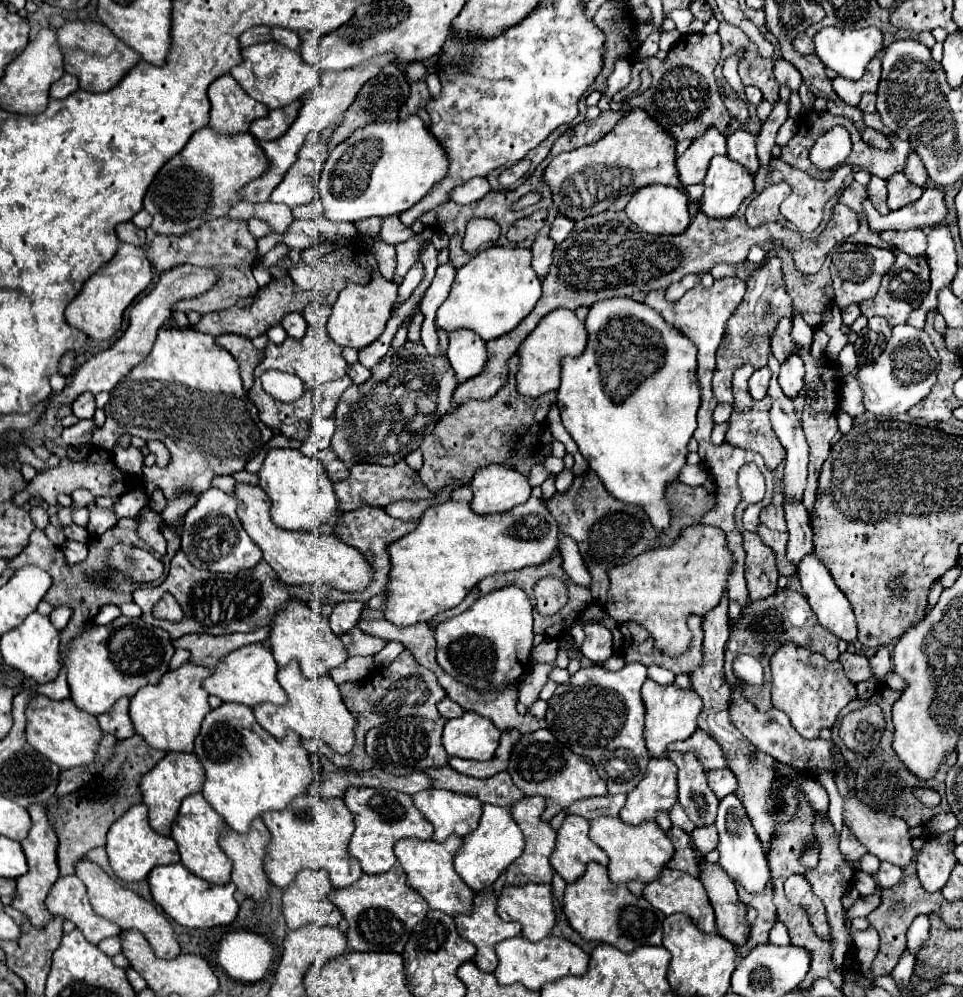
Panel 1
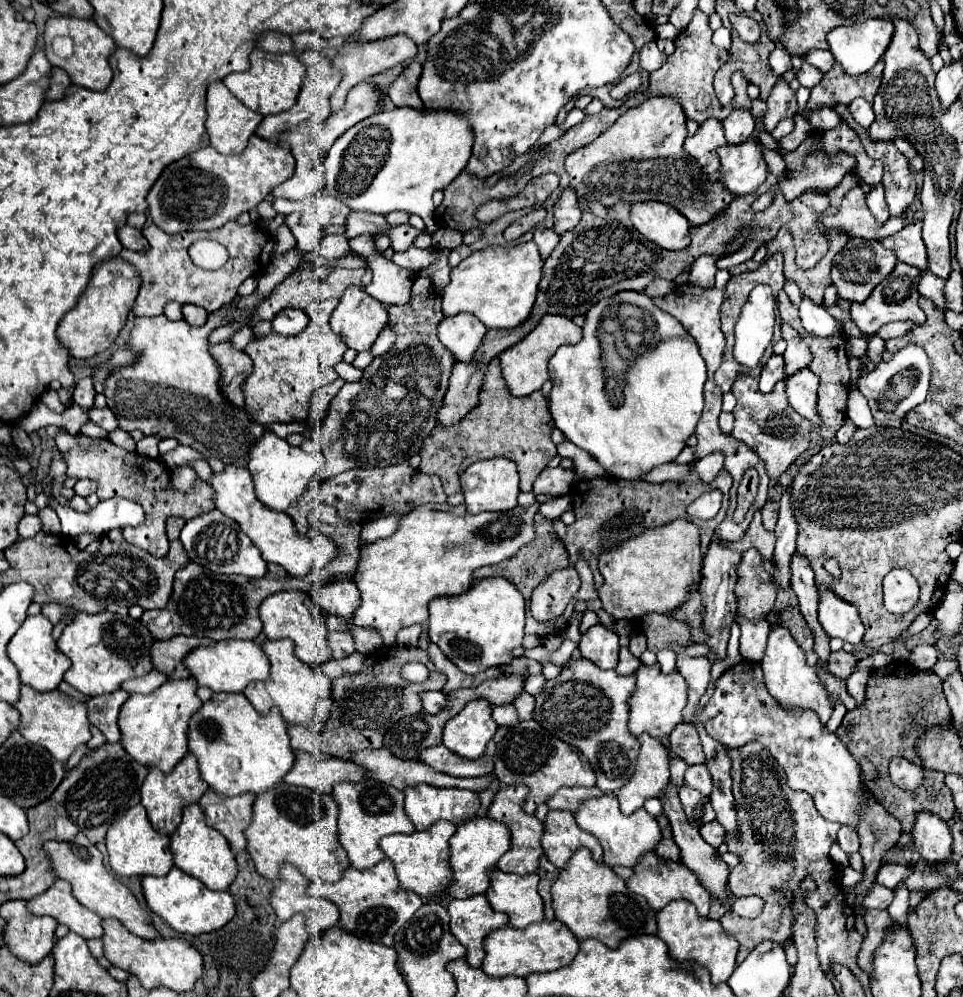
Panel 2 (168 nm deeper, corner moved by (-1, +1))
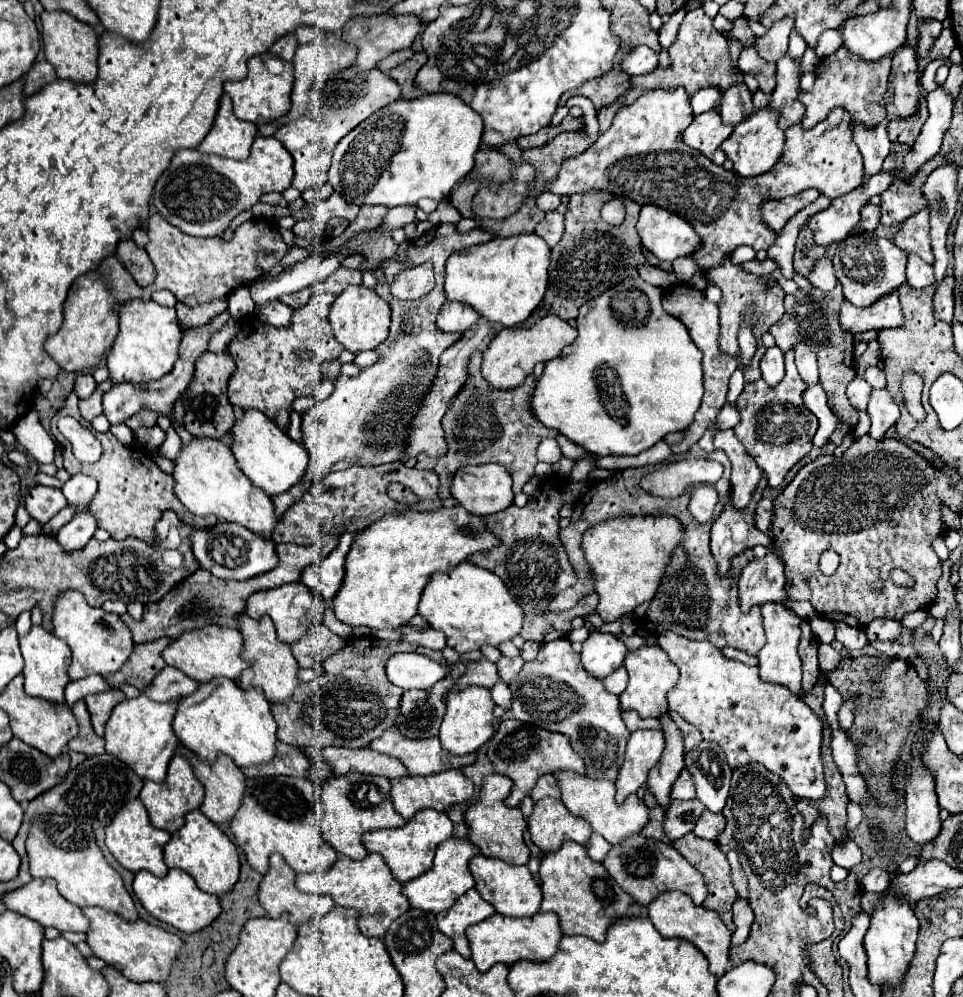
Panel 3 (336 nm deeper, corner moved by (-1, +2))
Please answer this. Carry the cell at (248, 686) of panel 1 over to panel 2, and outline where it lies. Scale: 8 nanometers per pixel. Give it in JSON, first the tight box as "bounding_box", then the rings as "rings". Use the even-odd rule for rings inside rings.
{"bounding_box":[186,641,270,693],"rings":[[[216,641],[214,645],[200,645],[186,655],[186,669],[196,679],[198,685],[210,687],[214,693],[228,691],[228,693],[240,693],[250,681],[264,681],[270,673],[270,661],[262,653],[260,645],[256,641]]]}

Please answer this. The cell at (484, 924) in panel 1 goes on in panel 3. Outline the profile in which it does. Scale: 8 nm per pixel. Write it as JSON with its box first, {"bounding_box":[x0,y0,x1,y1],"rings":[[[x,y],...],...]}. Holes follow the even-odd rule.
{"bounding_box":[438,888,496,958],"rings":[[[470,888],[464,896],[456,900],[456,904],[444,912],[440,912],[438,918],[438,928],[454,940],[454,948],[464,956],[470,958],[470,944],[466,938],[466,928],[494,916],[496,910],[488,902],[480,898],[476,888]]]}

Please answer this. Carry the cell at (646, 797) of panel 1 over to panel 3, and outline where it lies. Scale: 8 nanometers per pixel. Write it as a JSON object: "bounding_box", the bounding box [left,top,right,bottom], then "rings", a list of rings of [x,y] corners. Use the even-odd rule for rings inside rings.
{"bounding_box":[616,730,664,804],"rings":[[[636,730],[630,734],[624,764],[616,782],[616,802],[622,804],[630,794],[646,784],[648,772],[658,764],[664,750],[664,734],[660,730]]]}

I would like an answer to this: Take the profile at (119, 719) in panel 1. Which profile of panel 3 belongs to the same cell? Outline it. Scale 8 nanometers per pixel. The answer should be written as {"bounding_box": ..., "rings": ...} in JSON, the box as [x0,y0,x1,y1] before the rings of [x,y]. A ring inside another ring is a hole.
{"bounding_box":[84,688,124,736],"rings":[[[116,688],[112,690],[106,690],[106,692],[98,692],[98,694],[90,694],[84,698],[86,700],[86,706],[88,706],[88,712],[92,716],[92,726],[94,726],[94,732],[98,736],[104,736],[104,726],[110,718],[110,712],[116,704],[120,704],[124,700],[124,694]]]}

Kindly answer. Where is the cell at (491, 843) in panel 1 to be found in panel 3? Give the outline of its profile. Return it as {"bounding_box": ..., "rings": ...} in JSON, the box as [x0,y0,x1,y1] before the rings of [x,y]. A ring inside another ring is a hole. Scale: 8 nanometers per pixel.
{"bounding_box":[402,838,480,914],"rings":[[[448,838],[446,842],[442,842],[442,846],[438,846],[436,850],[436,858],[434,858],[434,866],[432,870],[428,870],[426,874],[422,874],[420,878],[410,880],[402,894],[406,894],[406,898],[410,900],[412,908],[420,908],[420,910],[430,910],[434,914],[448,910],[450,906],[454,906],[454,902],[470,888],[474,888],[474,878],[470,874],[470,860],[474,856],[478,856],[480,850],[474,846],[474,842],[470,842],[468,838]]]}

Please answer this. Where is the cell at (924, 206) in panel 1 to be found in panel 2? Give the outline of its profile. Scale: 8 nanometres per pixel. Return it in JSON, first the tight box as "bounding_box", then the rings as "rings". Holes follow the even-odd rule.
{"bounding_box":[822,185,905,239],"rings":[[[860,185],[852,187],[838,209],[836,215],[826,215],[822,219],[826,231],[830,229],[844,229],[848,237],[862,237],[862,239],[884,239],[888,235],[898,233],[905,226],[904,213],[897,217],[890,217],[886,223],[878,223],[868,207],[866,207],[866,195]]]}

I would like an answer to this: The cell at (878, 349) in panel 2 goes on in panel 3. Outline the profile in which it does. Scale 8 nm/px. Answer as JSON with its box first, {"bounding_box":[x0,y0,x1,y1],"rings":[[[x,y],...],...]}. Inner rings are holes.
{"bounding_box":[864,366,886,388],"rings":[[[868,366],[864,372],[864,380],[872,386],[872,388],[884,388],[886,386],[886,378],[884,378],[884,370],[878,366]]]}

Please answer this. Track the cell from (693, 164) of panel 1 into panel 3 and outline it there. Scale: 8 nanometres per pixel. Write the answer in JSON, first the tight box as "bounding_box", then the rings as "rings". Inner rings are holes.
{"bounding_box":[684,110,732,164],"rings":[[[716,110],[694,116],[692,124],[684,132],[684,142],[702,152],[716,164],[724,164],[726,154],[720,150],[720,144],[730,136],[732,126],[724,126]]]}

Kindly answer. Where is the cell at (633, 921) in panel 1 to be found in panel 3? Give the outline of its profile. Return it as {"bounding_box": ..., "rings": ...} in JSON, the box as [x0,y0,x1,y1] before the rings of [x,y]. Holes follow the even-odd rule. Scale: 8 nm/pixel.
{"bounding_box":[540,842,646,942],"rings":[[[566,842],[558,852],[544,854],[540,866],[540,878],[542,878],[542,894],[544,894],[540,910],[558,914],[566,936],[582,934],[596,942],[604,942],[606,932],[614,924],[614,920],[636,918],[646,914],[646,908],[634,902],[634,898],[630,898],[630,894],[626,894],[610,878],[610,874],[606,874],[606,868],[590,860],[586,848],[576,842]]]}

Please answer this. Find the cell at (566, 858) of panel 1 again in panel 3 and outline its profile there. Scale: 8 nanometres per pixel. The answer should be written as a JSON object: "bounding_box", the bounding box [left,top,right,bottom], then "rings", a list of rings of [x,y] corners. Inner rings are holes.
{"bounding_box":[528,798,592,854],"rings":[[[542,798],[534,804],[534,812],[528,818],[528,830],[532,842],[546,854],[560,850],[566,840],[574,840],[584,846],[592,836],[588,822],[572,816],[566,806],[554,798]]]}

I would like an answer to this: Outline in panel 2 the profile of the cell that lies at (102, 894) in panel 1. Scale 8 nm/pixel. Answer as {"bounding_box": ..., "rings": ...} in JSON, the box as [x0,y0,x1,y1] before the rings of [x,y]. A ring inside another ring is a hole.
{"bounding_box":[44,833,158,939],"rings":[[[78,833],[72,841],[46,841],[44,845],[46,857],[50,859],[50,869],[58,879],[64,879],[72,885],[72,895],[80,905],[94,911],[98,917],[106,919],[118,919],[130,933],[144,937],[144,939],[156,939],[158,933],[152,925],[150,913],[140,907],[136,897],[130,893],[126,885],[122,885],[118,879],[114,879],[108,869],[102,863],[102,853],[92,845],[84,833]]]}

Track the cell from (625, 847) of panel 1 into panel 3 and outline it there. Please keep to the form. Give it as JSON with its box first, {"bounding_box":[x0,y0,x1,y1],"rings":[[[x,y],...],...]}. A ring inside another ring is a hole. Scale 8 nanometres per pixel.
{"bounding_box":[554,772,648,846],"rings":[[[556,772],[554,774],[560,782],[560,790],[562,790],[562,802],[564,806],[578,818],[584,818],[592,830],[596,834],[600,834],[606,842],[610,842],[612,846],[618,846],[618,842],[624,842],[630,834],[640,834],[642,828],[646,826],[648,820],[648,808],[646,804],[632,794],[630,798],[626,798],[624,804],[616,804],[614,794],[614,782],[610,780],[594,780],[590,776],[580,776],[574,772]]]}

